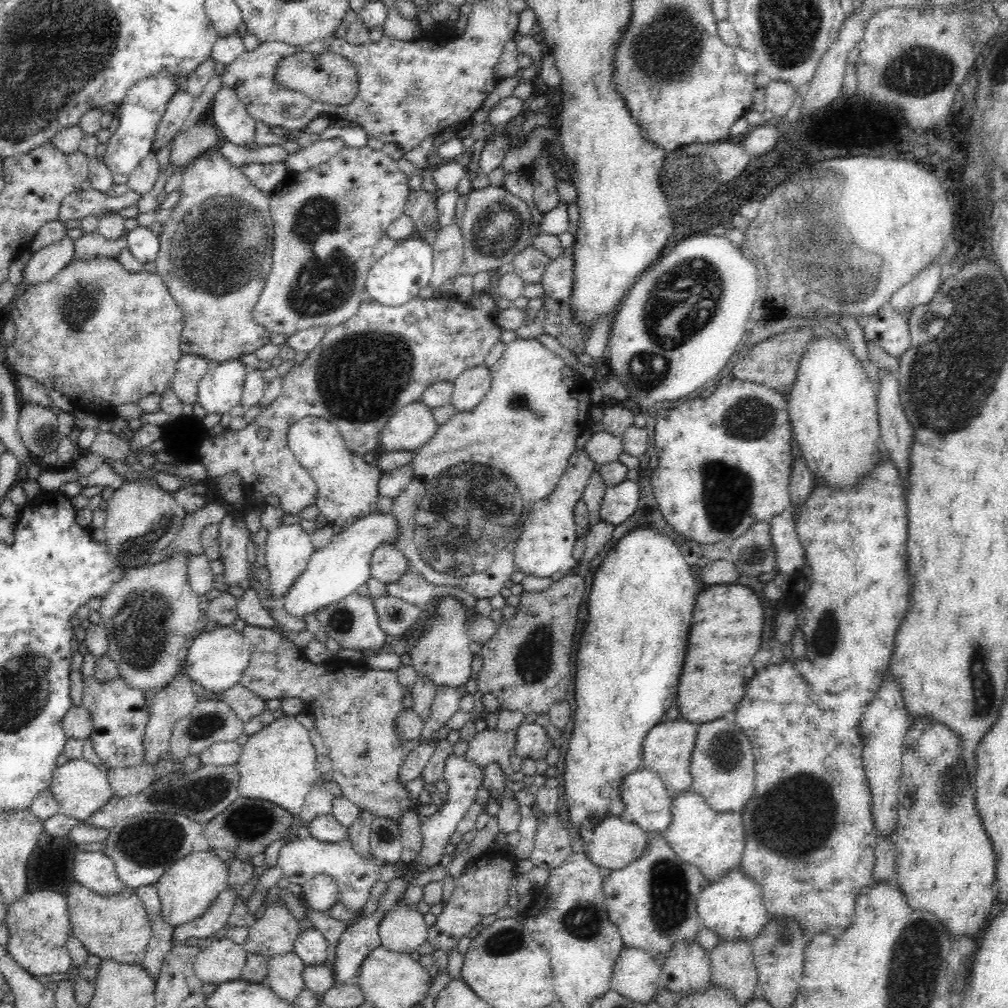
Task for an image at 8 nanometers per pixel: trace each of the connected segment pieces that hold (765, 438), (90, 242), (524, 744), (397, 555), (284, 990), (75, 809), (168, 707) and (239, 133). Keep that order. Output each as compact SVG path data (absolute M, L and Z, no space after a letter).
M724 376L722 382L719 382L718 388L707 398L696 398L696 400L688 400L676 408L664 410L662 416L656 418L655 453L658 456L659 464L651 470L650 476L652 480L652 489L657 500L660 512L664 516L664 520L668 522L668 526L674 528L674 532L678 532L680 536L692 542L698 542L702 547L707 544L714 544L721 540L731 542L734 538L738 538L744 534L752 524L756 522L770 523L770 520L780 514L780 512L788 509L791 504L789 495L790 485L790 466L792 466L792 437L793 429L789 420L787 396L772 388L766 388L762 384L754 381L740 380L732 378L732 376Z
M96 230L90 234L84 233L81 238L74 242L74 259L102 255L116 258L117 254L126 246L126 230L116 240L107 240Z
M523 722L516 729L514 754L522 758L545 759L553 745L555 741L548 737L545 727L540 724Z
M382 544L374 548L371 561L371 578L383 583L396 582L409 572L409 561L395 546Z
M294 952L269 957L266 982L274 993L286 1001L295 1002L295 998L305 987L303 980L305 965Z
M84 758L70 759L53 770L50 791L60 807L60 813L84 823L94 812L100 810L113 796L114 791L106 772Z
M182 665L174 678L164 688L158 690L150 700L151 716L148 724L146 724L146 734L142 736L142 745L144 745L144 760L142 762L155 765L162 757L165 757L169 750L169 740L174 724L194 710L194 706L198 702L196 700L198 694L192 691L191 681L185 666Z
M222 85L211 100L207 116L226 141L246 146L254 140L256 120L232 88Z

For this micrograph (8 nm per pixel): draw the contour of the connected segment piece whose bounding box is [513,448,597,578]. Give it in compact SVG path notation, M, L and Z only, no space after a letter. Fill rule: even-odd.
M584 449L576 450L569 459L568 467L554 492L545 499L534 502L520 536L515 542L513 560L516 569L539 578L551 578L556 572L569 572L574 567L578 568L578 562L572 557L574 542L579 537L576 534L574 511L576 504L583 498L588 480L596 469L596 464L588 457Z

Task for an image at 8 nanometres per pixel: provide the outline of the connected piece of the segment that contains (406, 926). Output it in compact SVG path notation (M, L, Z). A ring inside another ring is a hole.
M397 904L379 925L381 946L391 952L415 954L416 949L427 942L428 932L422 912L410 904Z

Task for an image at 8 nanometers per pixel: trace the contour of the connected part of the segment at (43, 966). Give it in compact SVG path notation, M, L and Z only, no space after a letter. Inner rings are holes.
M52 890L27 892L20 900L7 906L5 923L10 938L6 951L18 966L36 978L49 978L57 973L66 974L72 966L66 945L68 937L72 935L69 920L64 894Z

